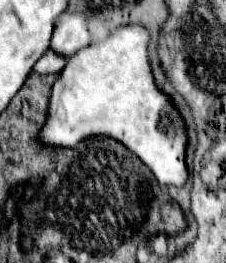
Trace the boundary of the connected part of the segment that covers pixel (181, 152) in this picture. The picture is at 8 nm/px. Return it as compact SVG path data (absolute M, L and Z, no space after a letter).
M129 24L73 54L53 84L49 122L41 128L39 140L49 146L73 148L95 134L113 136L149 166L161 186L183 188L187 182L187 126L169 96L155 84L147 52L149 38L147 28Z

